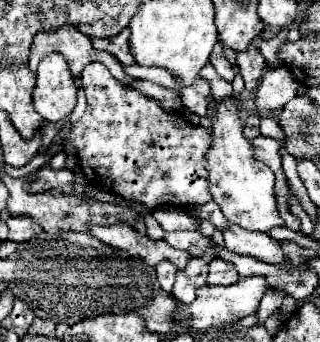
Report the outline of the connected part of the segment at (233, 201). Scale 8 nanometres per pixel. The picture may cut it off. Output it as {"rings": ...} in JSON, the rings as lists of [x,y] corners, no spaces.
{"rings":[[[234,97],[216,101],[216,111],[210,111],[212,147],[206,155],[210,193],[230,223],[236,223],[240,227],[249,225],[249,229],[253,231],[268,233],[274,227],[284,227],[274,199],[274,173],[264,163],[254,159],[250,141],[242,133],[238,113],[240,105]]]}

